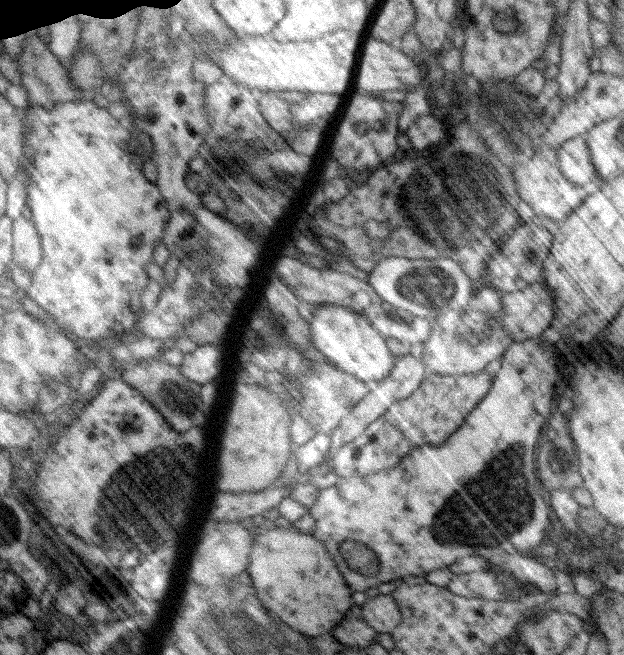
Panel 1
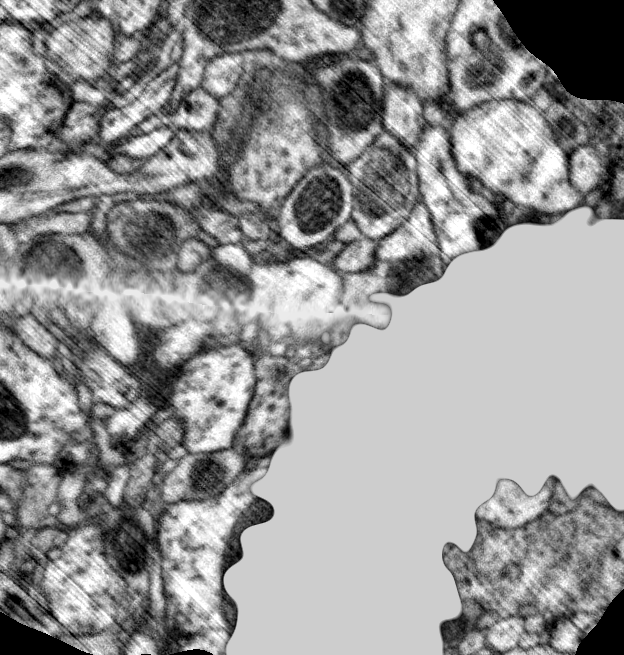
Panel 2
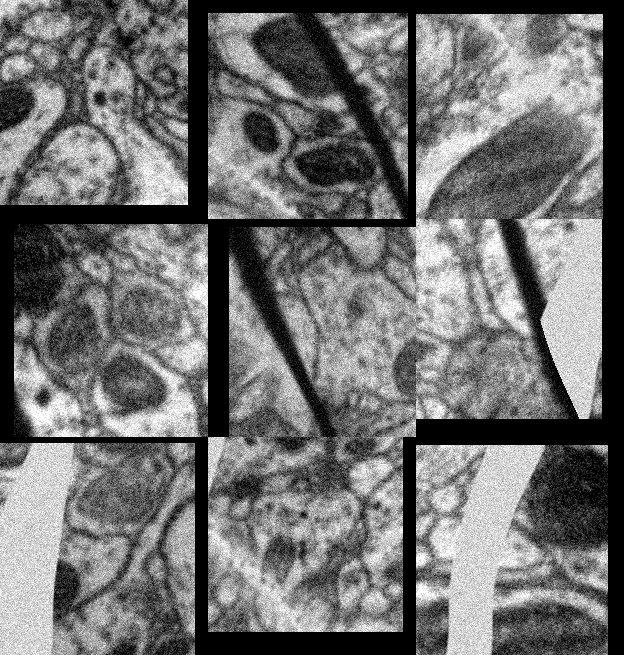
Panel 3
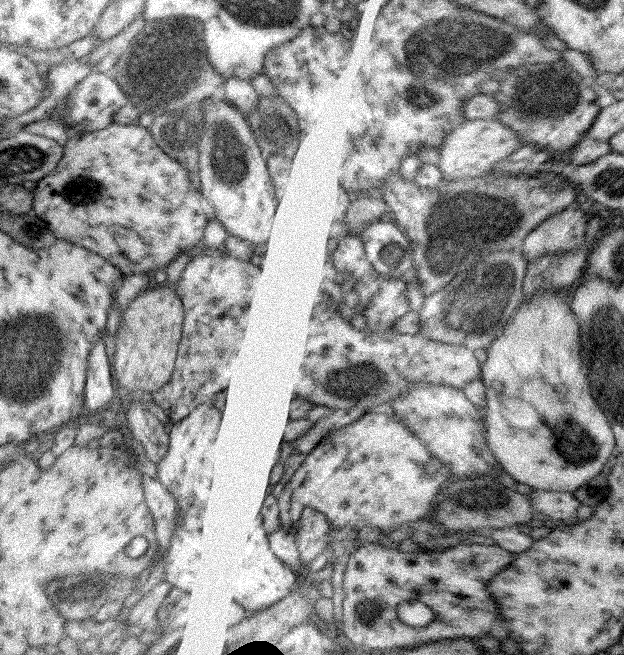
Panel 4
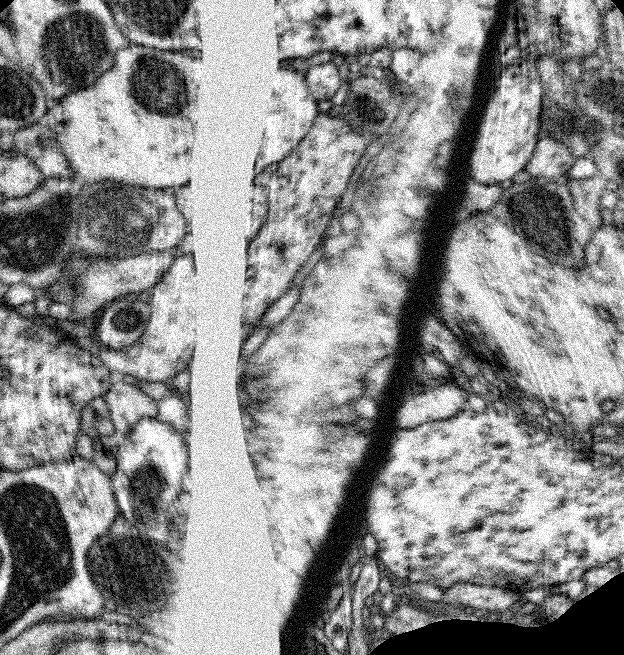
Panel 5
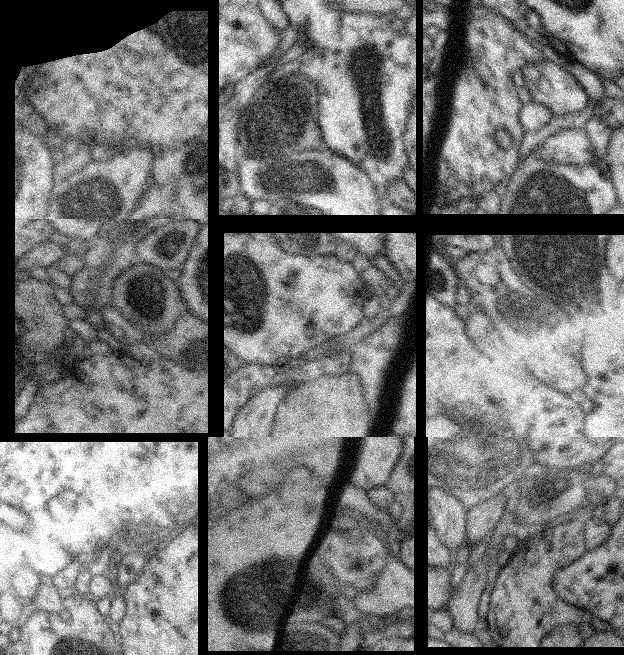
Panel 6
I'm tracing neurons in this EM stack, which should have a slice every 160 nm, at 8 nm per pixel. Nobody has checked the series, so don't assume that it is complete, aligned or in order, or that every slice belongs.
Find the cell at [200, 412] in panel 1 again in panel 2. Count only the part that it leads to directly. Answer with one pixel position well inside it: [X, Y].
[196, 476]

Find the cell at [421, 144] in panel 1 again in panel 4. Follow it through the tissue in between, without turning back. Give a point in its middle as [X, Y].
[477, 146]

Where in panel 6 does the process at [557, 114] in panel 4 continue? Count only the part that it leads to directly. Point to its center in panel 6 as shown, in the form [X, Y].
[549, 84]

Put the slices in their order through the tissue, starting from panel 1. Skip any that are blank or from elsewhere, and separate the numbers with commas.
1, 2, 3, 4, 5, 6

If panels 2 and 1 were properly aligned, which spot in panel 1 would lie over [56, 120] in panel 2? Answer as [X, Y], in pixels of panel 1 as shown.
[335, 41]

